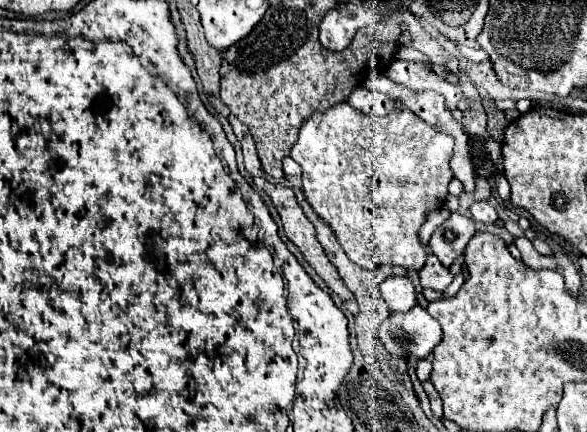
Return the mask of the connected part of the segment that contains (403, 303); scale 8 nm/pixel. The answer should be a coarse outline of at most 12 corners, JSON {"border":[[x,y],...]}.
{"border":[[407,276],[385,278],[381,294],[391,312],[417,304]]}

